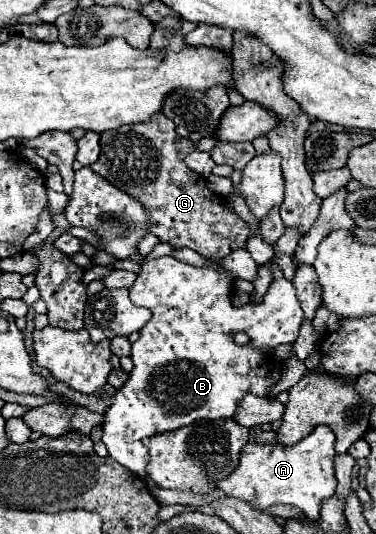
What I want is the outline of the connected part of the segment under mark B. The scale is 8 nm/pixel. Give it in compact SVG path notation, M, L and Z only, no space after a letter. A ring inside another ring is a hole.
M158 257L142 265L142 273L130 289L130 301L148 307L152 319L140 329L138 341L132 343L134 369L130 371L130 379L114 393L102 421L102 441L110 457L136 475L146 477L148 463L148 449L140 439L180 429L198 419L230 419L246 393L268 397L274 387L270 377L274 361L270 361L268 351L280 343L294 343L304 319L294 285L288 279L272 281L260 305L236 307L230 293L230 277L212 267L194 267L174 257ZM236 331L244 331L250 337L250 343L236 345L232 341L232 333Z

